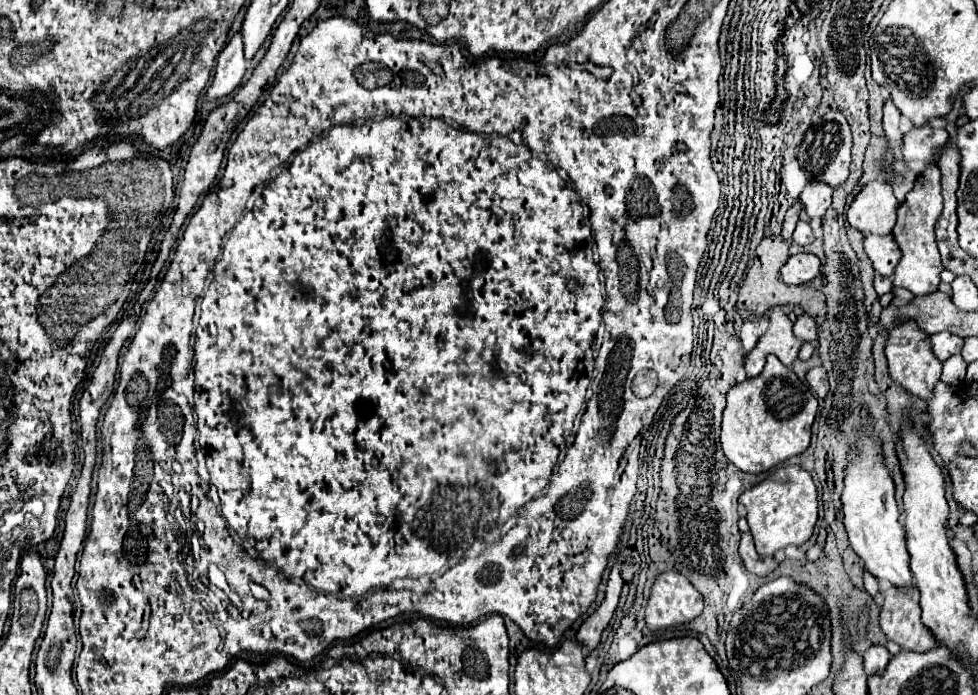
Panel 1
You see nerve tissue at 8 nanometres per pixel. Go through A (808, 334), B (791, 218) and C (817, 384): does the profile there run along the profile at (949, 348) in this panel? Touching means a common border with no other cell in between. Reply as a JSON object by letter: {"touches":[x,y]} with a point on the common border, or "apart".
{"A":"apart","B":"apart","C":"apart"}

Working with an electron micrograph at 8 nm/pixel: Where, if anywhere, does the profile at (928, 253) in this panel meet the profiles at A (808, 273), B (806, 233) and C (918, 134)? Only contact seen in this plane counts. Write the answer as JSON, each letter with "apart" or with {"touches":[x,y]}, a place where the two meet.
{"A":"apart","B":"apart","C":{"touches":[932,157]}}

